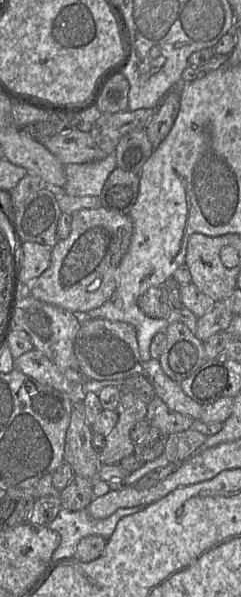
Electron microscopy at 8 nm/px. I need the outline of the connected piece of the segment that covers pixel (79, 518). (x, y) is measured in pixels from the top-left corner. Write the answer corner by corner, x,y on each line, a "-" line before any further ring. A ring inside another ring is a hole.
145,507
121,508
105,519
91,517
86,508
80,511
61,508
55,519
47,525
61,536
61,542
51,556
51,562
73,558
79,541
86,536
100,535
109,540
122,518
138,513

